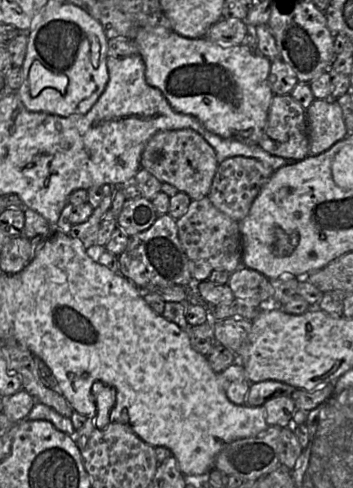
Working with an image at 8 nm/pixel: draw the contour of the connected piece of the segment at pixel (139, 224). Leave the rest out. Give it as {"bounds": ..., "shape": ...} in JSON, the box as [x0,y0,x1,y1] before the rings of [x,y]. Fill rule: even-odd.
{"bounds":[118,197,157,237],"shape":[[[144,197],[126,200],[118,216],[118,226],[131,237],[150,228],[157,217],[152,201]]]}

